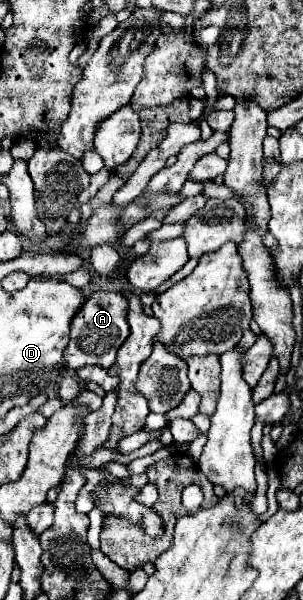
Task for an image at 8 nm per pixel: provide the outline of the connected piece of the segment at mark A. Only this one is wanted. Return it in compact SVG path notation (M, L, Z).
M117 292L91 294L71 322L71 340L69 340L69 346L65 348L65 354L63 354L67 366L73 370L83 368L87 364L111 368L115 362L117 350L121 348L121 344L129 336L127 310L129 310L129 302Z

